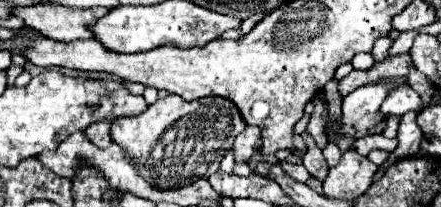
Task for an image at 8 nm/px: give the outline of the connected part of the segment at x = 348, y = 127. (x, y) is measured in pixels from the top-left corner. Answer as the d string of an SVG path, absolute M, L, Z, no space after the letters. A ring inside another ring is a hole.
M379 81L371 85L363 85L343 97L343 117L341 125L337 125L337 135L347 137L365 137L373 133L381 133L386 127L386 118L379 115L379 107L385 97L401 87L403 81Z

